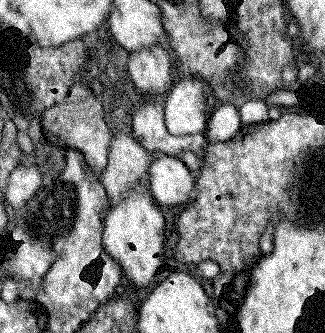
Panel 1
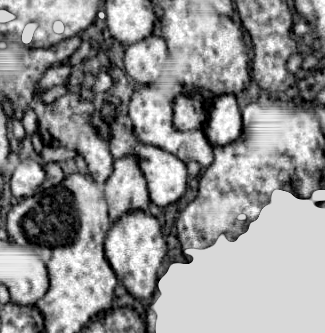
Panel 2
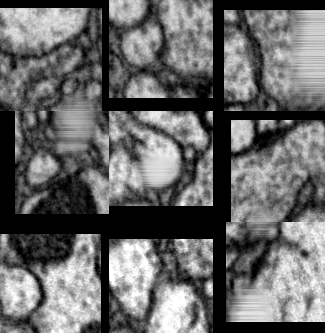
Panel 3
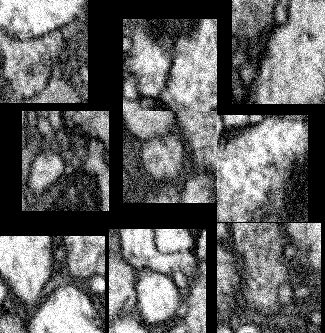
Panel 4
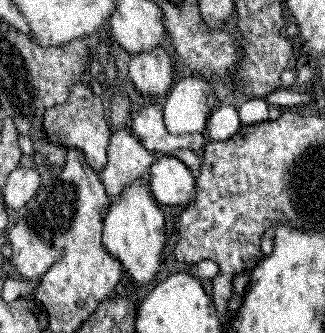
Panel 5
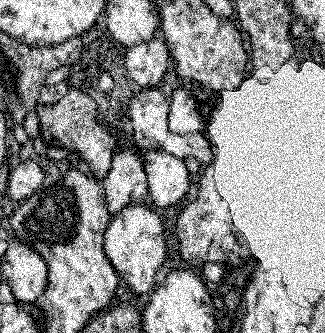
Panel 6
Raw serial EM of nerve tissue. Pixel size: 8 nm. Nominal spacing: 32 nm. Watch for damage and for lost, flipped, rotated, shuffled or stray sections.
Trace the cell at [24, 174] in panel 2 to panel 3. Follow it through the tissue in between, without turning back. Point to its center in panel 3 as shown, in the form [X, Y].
[44, 167]

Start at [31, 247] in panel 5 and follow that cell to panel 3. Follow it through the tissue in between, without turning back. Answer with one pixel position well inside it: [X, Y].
[20, 294]

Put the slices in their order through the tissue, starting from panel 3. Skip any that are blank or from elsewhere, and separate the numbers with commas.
3, 2, 6, 4, 1, 5

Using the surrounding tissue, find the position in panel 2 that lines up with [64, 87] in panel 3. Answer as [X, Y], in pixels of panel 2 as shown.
[71, 79]

